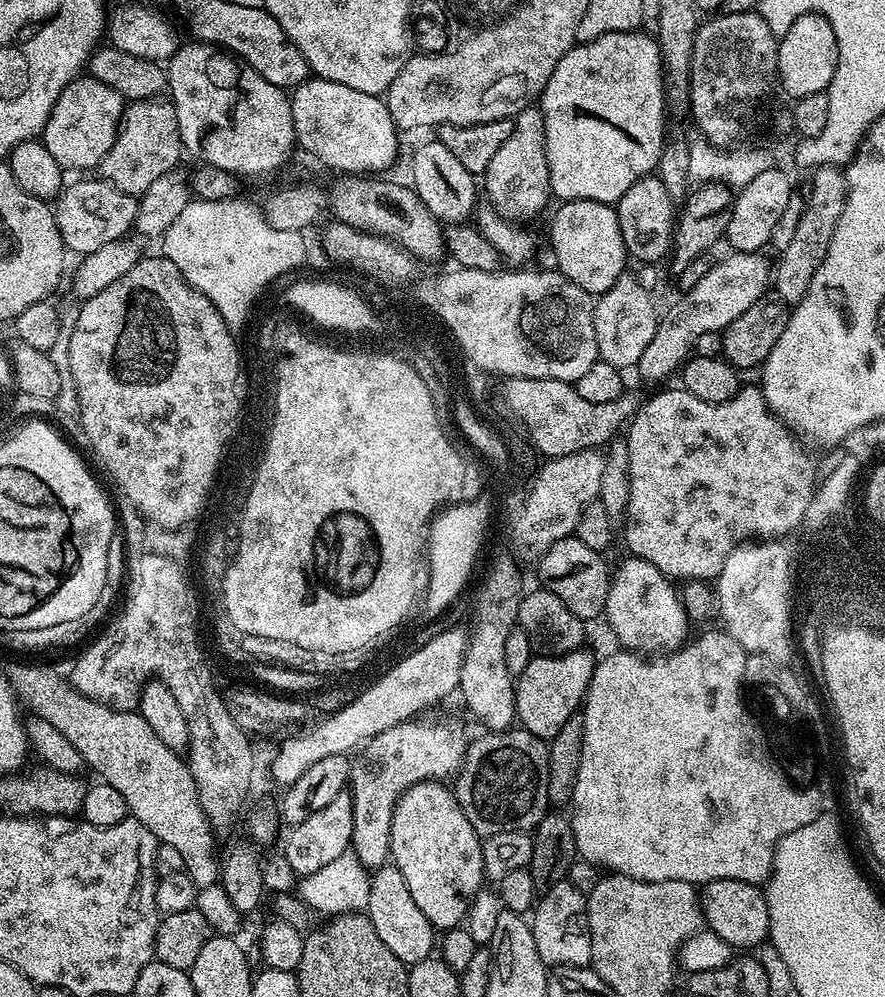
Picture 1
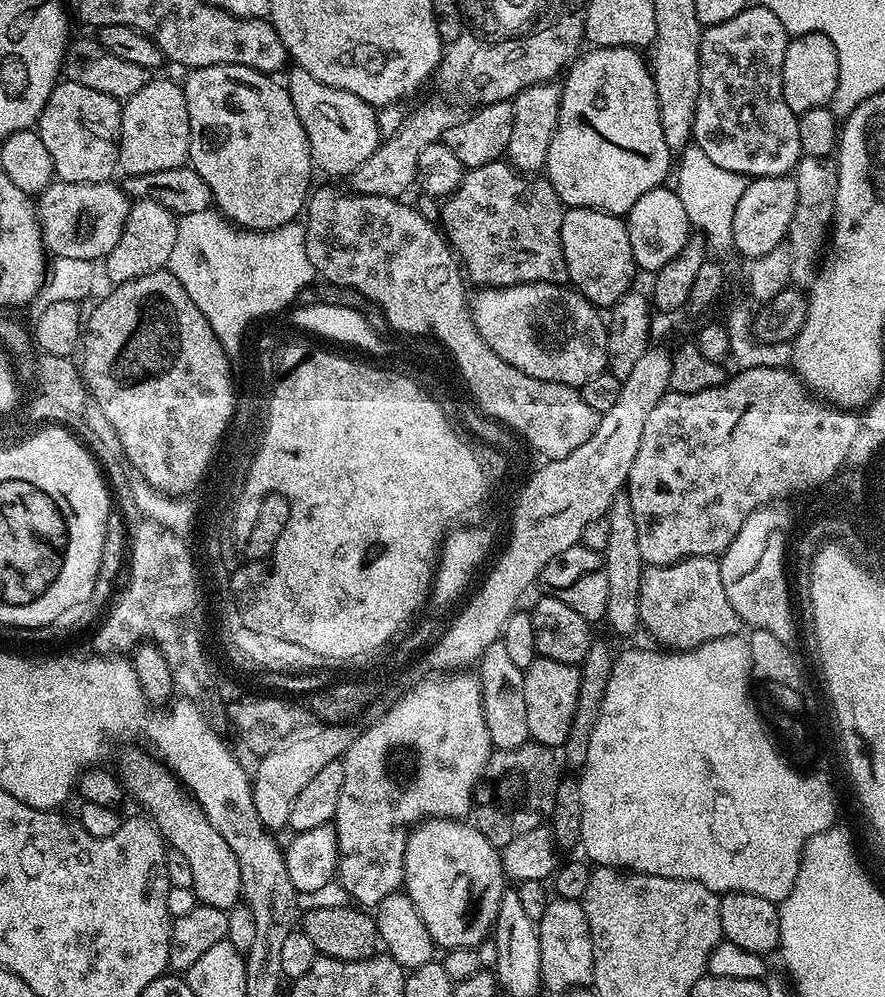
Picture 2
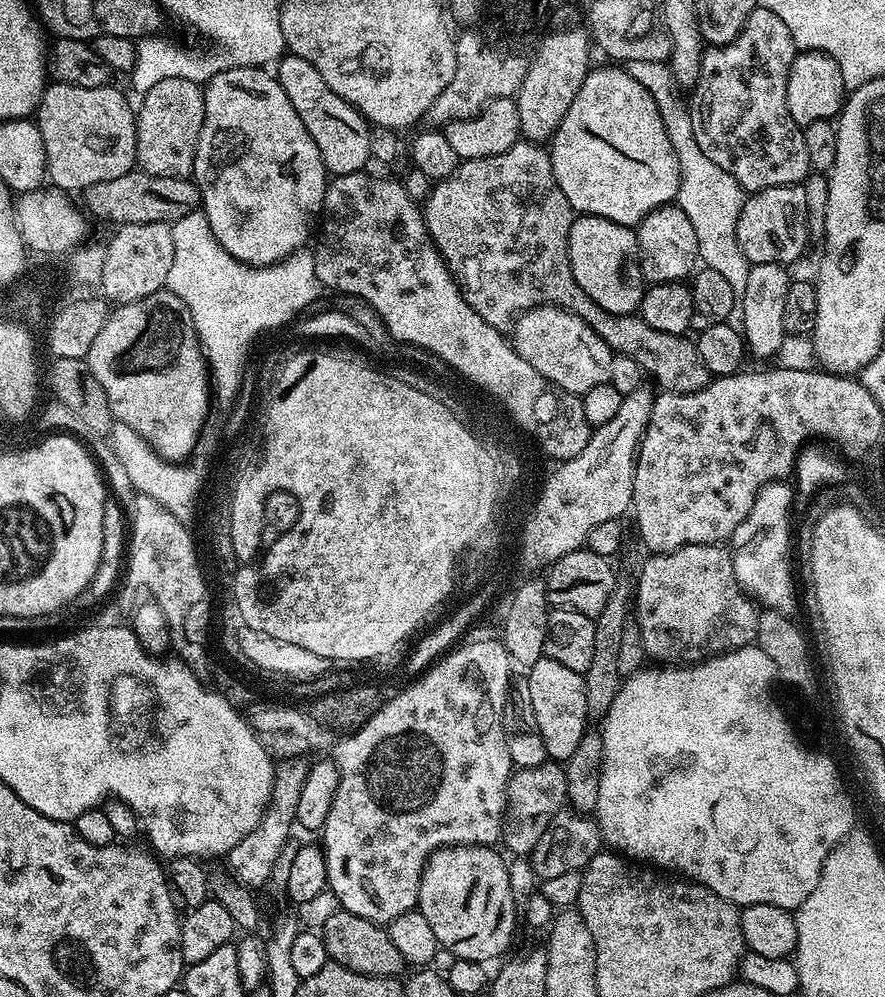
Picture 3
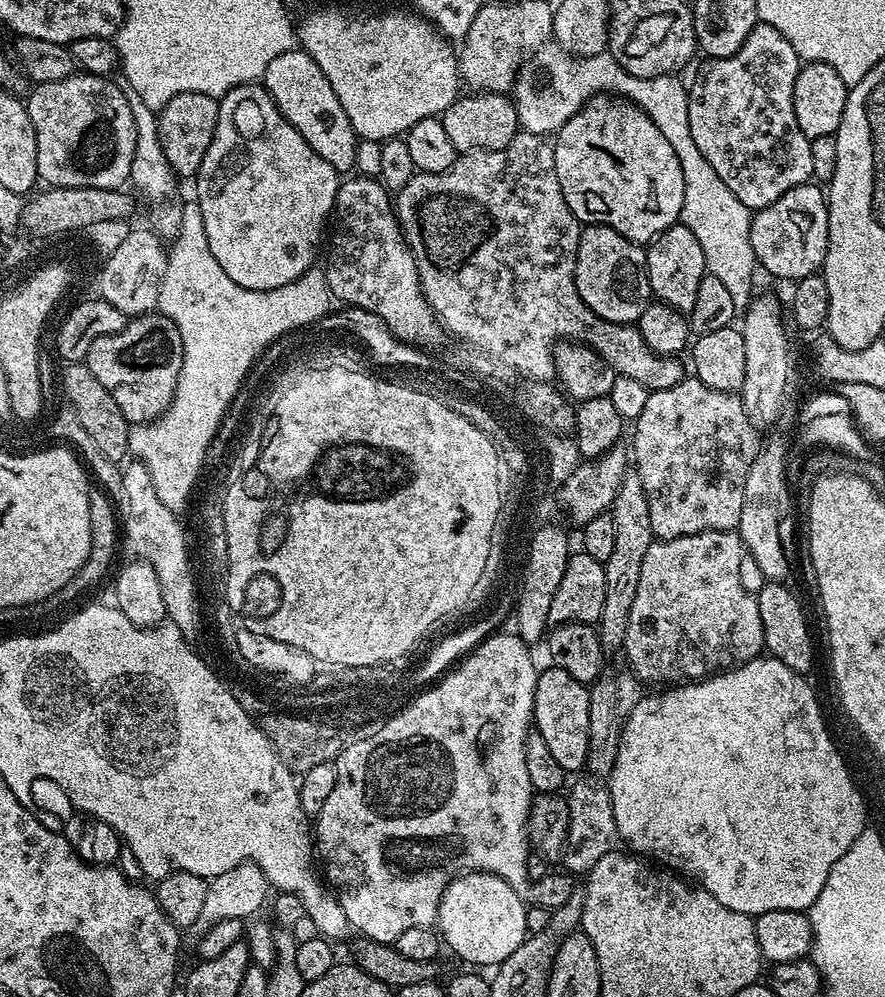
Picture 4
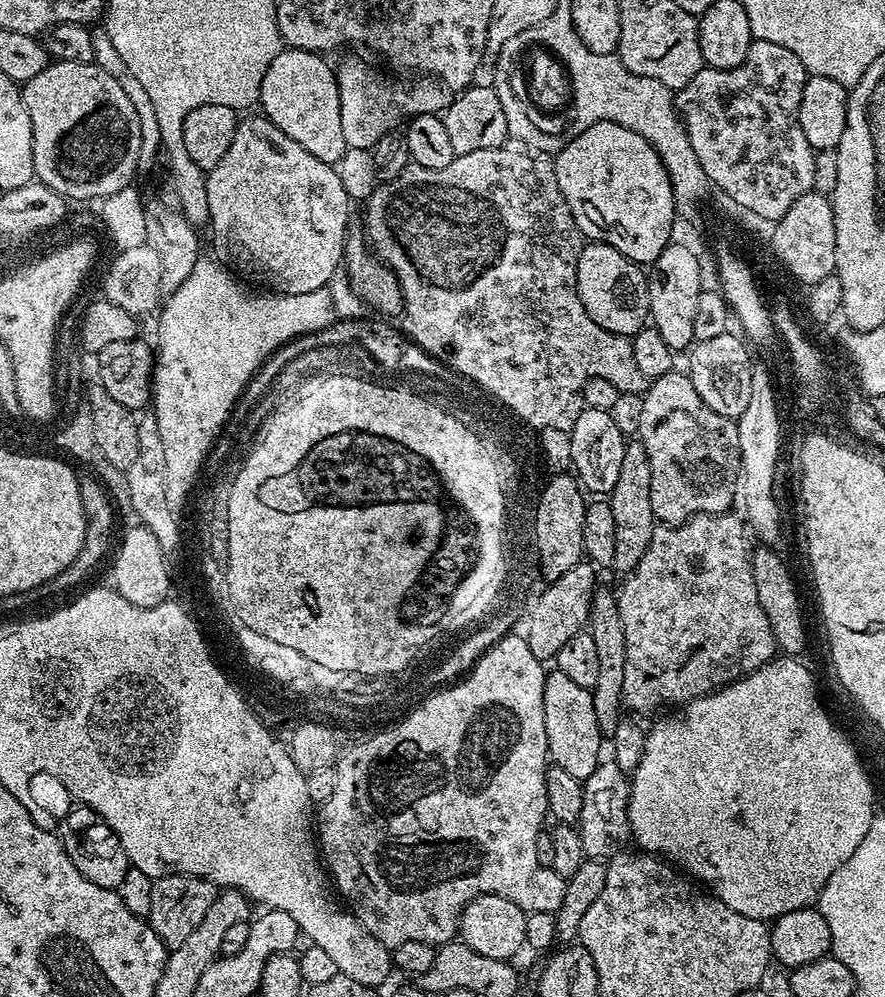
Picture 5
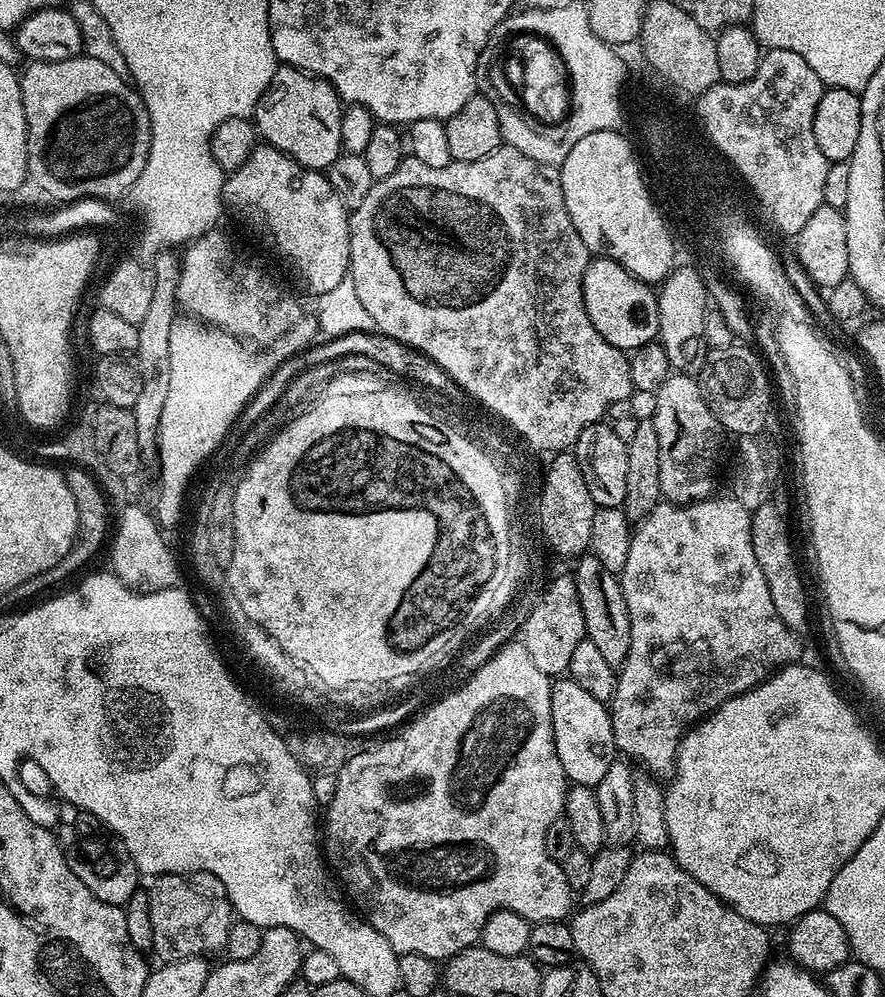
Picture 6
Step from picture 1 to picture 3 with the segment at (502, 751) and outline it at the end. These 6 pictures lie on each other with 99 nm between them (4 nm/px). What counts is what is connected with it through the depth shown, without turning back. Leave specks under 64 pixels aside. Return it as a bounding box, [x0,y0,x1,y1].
[502,762,568,858]

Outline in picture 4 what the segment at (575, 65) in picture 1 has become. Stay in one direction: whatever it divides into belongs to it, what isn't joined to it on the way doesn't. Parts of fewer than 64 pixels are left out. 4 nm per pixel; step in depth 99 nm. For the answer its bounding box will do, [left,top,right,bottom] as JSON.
[554,94,684,246]

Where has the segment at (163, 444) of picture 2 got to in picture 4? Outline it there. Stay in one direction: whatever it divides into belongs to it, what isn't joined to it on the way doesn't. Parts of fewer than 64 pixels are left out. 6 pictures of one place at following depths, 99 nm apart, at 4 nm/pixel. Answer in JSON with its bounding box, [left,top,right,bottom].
[86,314,184,425]

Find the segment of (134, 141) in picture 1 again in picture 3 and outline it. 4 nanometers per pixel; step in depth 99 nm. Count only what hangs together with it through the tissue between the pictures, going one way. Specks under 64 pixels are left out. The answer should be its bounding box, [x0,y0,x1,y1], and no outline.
[136,78,204,178]

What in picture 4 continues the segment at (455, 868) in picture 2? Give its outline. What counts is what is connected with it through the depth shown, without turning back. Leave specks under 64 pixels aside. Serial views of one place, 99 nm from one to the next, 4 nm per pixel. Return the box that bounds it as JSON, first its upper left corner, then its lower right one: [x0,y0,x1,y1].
[435,872,530,966]

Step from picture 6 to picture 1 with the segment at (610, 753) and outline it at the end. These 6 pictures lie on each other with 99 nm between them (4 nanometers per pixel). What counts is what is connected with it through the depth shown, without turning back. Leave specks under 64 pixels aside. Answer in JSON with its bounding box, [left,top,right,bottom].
[515,651,598,741]

